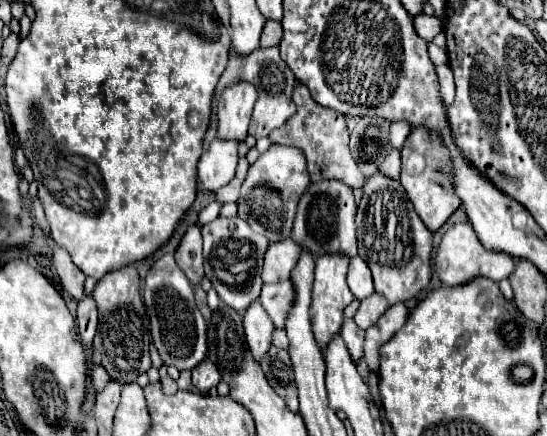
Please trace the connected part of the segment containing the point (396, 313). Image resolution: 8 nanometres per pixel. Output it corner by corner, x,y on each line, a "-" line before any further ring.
397,303
387,309
387,313
365,331
365,363
373,373
379,373
379,347
387,343
405,323
407,309
403,303

